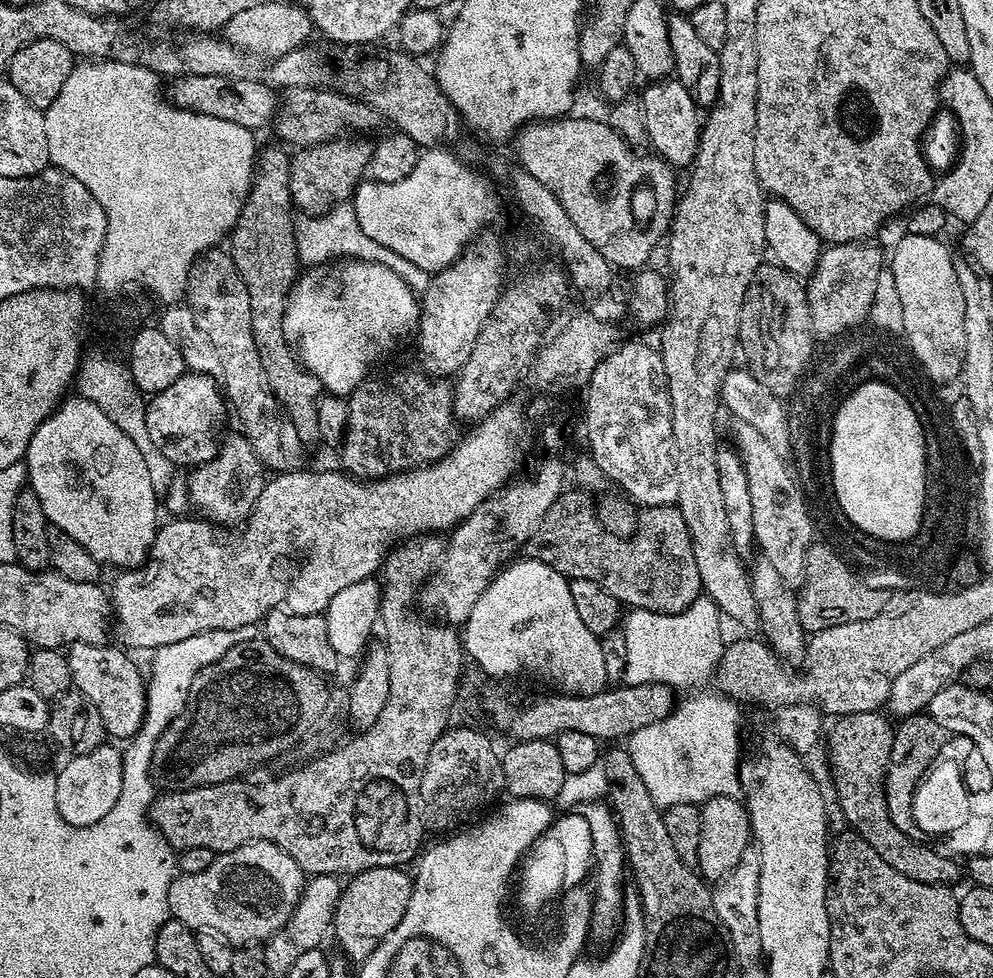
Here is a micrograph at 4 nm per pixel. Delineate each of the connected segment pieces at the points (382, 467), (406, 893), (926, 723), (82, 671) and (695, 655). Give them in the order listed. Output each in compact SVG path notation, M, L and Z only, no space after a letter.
M408 368L405 372L392 372L381 380L365 379L347 397L348 427L342 433L339 445L343 471L357 478L379 478L393 472L403 472L413 466L440 460L456 445L458 421L452 412L453 385L444 378L433 378L423 370Z
M397 866L394 868L371 868L370 870L366 870L365 872L357 872L355 875L351 877L352 880L349 884L345 883L343 885L342 891L340 893L340 901L338 902L338 906L336 907L336 913L334 914L334 918L332 919L331 931L336 932L336 940L340 943L339 951L343 953L343 955L347 956L351 961L354 962L362 962L366 959L368 955L371 954L378 946L378 942L382 938L386 938L386 934L390 934L390 930L394 930L394 926L398 926L398 922L402 922L402 914L406 914L406 906L410 906L410 894L412 893L412 882L413 877L411 875L408 876L404 873L405 869L403 867Z
M927 714L903 717L894 728L894 746L890 746L890 762L884 779L886 810L890 810L890 822L894 822L902 834L915 840L924 840L926 836L914 820L914 810L911 809L915 790L929 769L941 759L940 751L948 739L948 729L934 722L934 718Z
M74 642L67 645L66 655L72 675L72 688L82 693L90 706L98 710L98 718L102 718L105 733L109 737L117 736L120 742L124 742L142 726L148 702L146 676L143 671L140 673L139 666L128 657L131 655L127 651L108 647L104 644Z
M703 594L681 612L648 612L644 608L629 611L622 620L626 638L623 683L667 684L673 690L696 688L707 680L709 683L726 647L726 640L720 637L720 620L720 609Z

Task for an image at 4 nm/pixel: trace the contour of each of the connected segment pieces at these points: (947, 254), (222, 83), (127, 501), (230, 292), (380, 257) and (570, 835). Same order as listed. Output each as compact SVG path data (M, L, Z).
M901 236L892 256L890 252L890 271L894 274L898 299L902 301L904 338L929 380L948 386L959 374L961 355L966 354L966 305L962 303L958 274L954 274L956 260L940 236Z
M178 76L167 85L166 99L175 108L210 114L214 118L226 118L253 130L267 129L276 116L278 107L277 89L263 80L230 78L229 76Z
M72 394L60 401L52 415L34 430L26 457L28 480L42 502L49 525L61 528L78 546L85 548L102 566L113 564L116 570L128 570L143 564L156 537L156 500L158 493L150 486L150 474L138 446L86 398Z
M213 246L208 251L200 253L192 264L187 265L186 303L196 315L196 324L206 334L206 338L210 338L210 346L214 346L218 354L222 391L231 411L232 408L236 411L236 416L244 427L241 428L242 434L250 442L254 454L265 469L273 473L295 472L305 467L305 445L297 438L290 418L284 412L276 395L270 390L266 382L266 374L262 374L262 358L258 358L258 346L254 346L254 330L250 330L250 294L246 294L246 282L242 282L238 274L238 266L234 266L231 251L224 249L223 252L222 249L223 247Z
M341 202L329 212L324 213L323 216L309 219L307 222L308 225L297 223L294 228L296 231L296 254L300 257L301 265L322 266L337 258L378 262L382 266L393 268L414 290L422 290L428 285L429 273L414 266L414 262L406 262L406 258L394 254L389 248L374 242L374 238L368 238L362 232L362 226L358 226L355 211L347 203Z
M567 811L555 817L548 831L528 849L520 864L518 874L518 902L526 914L538 913L550 900L554 899L564 888L575 889L583 879L591 875L593 861L593 839L590 824L582 812Z

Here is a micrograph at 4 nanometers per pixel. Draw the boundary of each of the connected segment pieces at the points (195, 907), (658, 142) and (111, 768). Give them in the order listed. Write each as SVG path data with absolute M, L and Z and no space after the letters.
M251 840L229 852L213 855L206 870L198 874L175 877L168 895L171 919L193 930L210 926L226 934L234 945L260 944L268 941L294 914L306 883L306 873L282 850L269 840Z
M665 78L647 86L649 88L638 96L642 106L642 118L646 118L647 143L652 144L651 151L659 159L672 165L673 169L687 169L695 161L696 151L700 149L701 109L694 102L694 98L686 94L686 86L682 86L678 79Z
M105 742L90 750L90 754L65 759L64 769L55 773L58 814L62 814L70 826L90 826L98 822L98 818L104 818L114 802L118 802L118 794L122 792L124 758L121 749L111 748L110 744Z

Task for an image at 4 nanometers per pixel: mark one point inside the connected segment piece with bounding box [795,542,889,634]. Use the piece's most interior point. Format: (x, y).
(830, 594)

